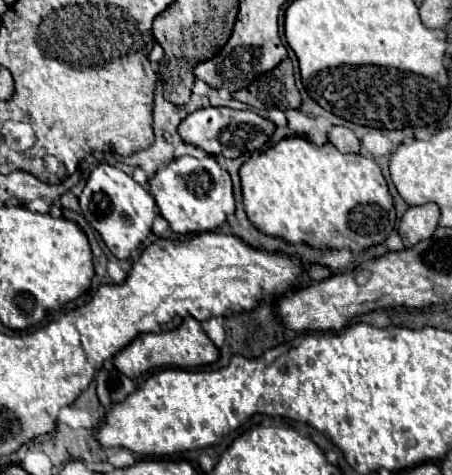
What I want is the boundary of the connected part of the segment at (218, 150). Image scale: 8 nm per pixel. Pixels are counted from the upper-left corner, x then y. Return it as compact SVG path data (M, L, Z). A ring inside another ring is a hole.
M201 108L193 114L189 114L181 124L179 124L179 134L187 144L199 146L209 154L221 154L225 158L237 158L245 152L253 152L263 148L273 132L277 130L277 126L267 120L261 118L259 114L251 112L251 110L231 110L231 108Z

